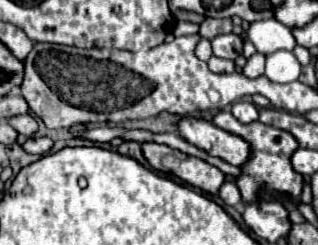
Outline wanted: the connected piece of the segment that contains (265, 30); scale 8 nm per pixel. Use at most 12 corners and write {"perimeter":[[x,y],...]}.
{"perimeter":[[276,19],[252,23],[248,39],[258,53],[296,47],[290,29]]}

